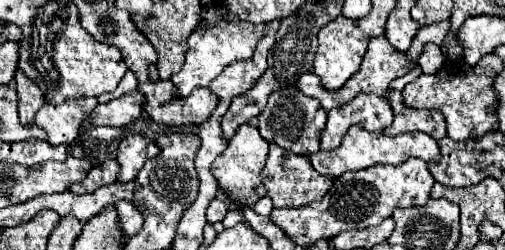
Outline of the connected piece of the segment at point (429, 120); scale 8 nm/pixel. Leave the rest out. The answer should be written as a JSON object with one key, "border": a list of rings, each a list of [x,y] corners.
{"border":[[[390,91],[388,101],[394,111],[394,123],[384,131],[386,135],[402,135],[402,133],[412,133],[412,131],[422,131],[440,141],[446,135],[446,125],[442,113],[436,111],[426,111],[426,109],[404,109],[402,93],[400,91]]]}

